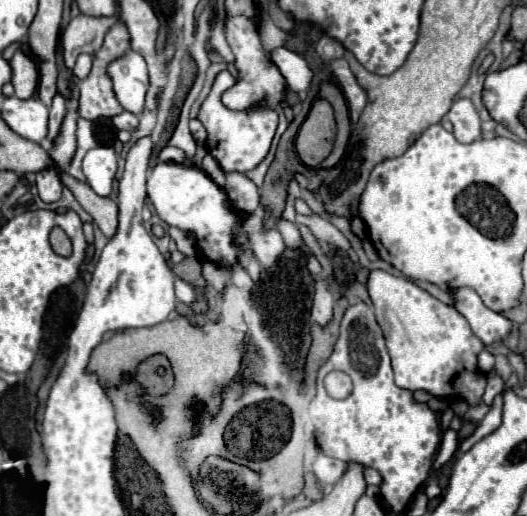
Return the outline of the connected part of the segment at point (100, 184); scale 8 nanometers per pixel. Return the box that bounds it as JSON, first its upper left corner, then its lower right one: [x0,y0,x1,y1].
[83,146,117,196]

